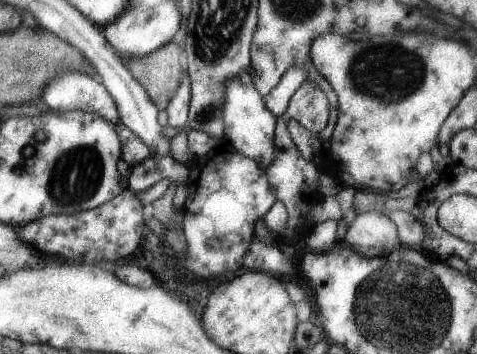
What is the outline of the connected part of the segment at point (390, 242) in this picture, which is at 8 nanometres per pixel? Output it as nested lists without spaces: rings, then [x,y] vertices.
[[[376,209],[366,214],[357,214],[343,242],[349,246],[357,246],[362,251],[378,248],[389,252],[403,245],[399,240],[400,231],[393,221]]]

